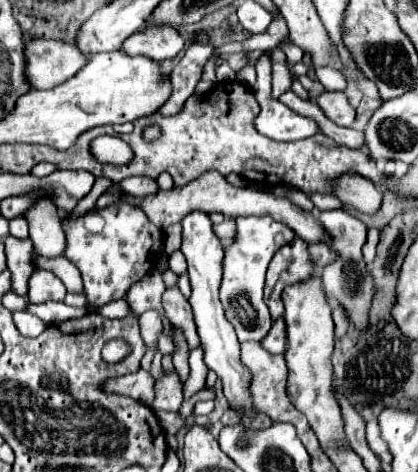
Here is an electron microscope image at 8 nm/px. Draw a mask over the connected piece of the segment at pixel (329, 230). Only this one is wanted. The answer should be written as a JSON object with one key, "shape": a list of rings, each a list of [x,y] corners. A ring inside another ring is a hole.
{"shape":[[[332,209],[332,211],[322,211],[318,215],[318,223],[322,223],[326,231],[326,245],[336,253],[336,259],[324,267],[324,289],[326,293],[346,311],[348,321],[358,329],[366,331],[368,323],[368,311],[370,303],[374,299],[374,279],[370,279],[370,271],[366,269],[366,261],[362,257],[362,245],[366,243],[366,231],[368,227],[354,217],[352,213],[344,209]]]}

